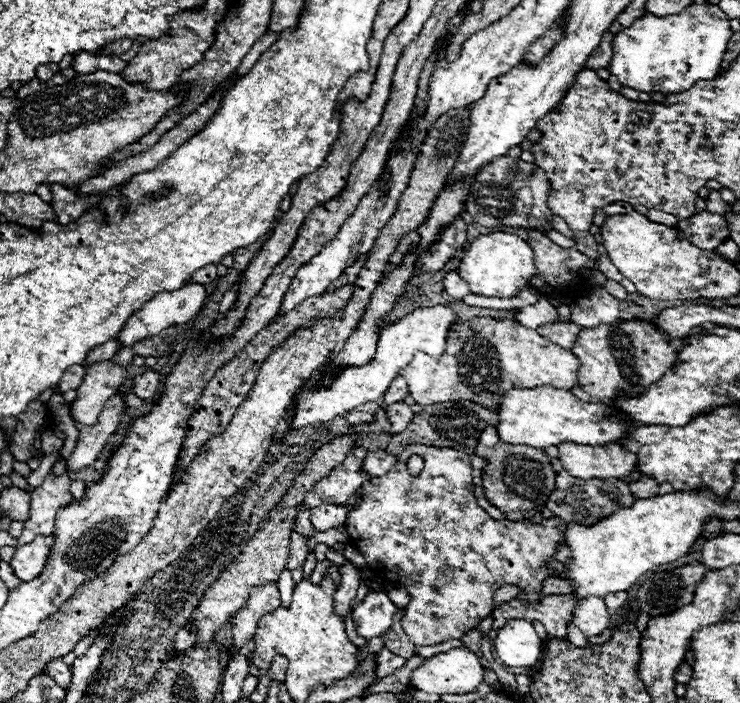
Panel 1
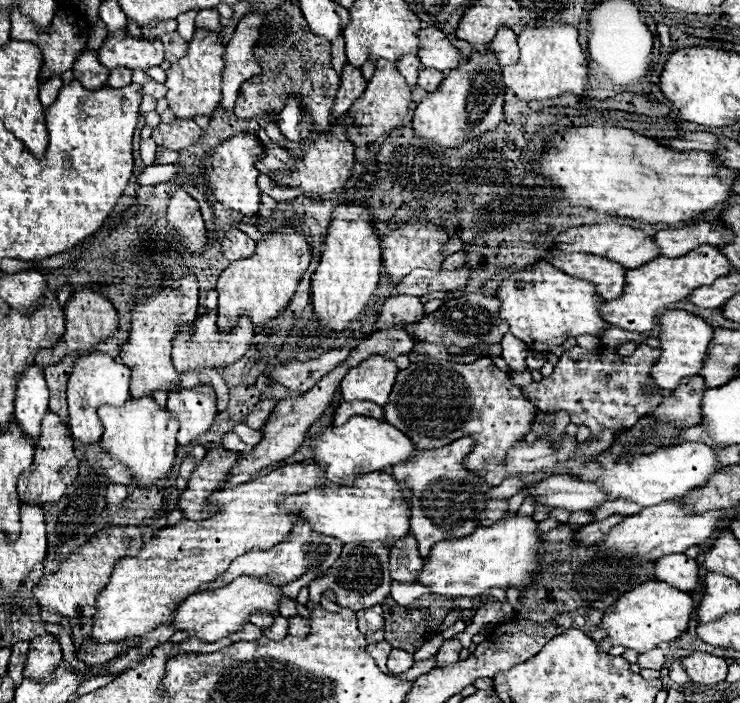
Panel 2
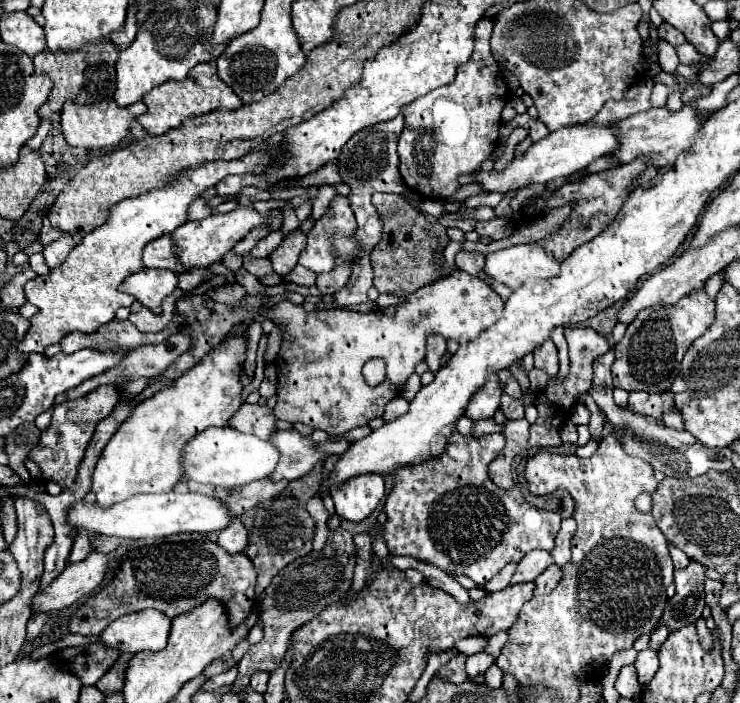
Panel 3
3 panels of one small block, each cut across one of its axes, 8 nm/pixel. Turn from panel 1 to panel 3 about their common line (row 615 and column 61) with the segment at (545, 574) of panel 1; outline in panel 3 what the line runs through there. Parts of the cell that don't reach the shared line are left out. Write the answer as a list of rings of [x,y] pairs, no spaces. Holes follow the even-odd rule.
[[[98,386],[96,390],[88,392],[82,398],[66,400],[58,406],[54,406],[50,428],[42,432],[40,442],[30,450],[30,460],[34,460],[40,466],[40,480],[44,482],[56,482],[60,488],[70,488],[76,480],[78,466],[84,458],[86,446],[94,434],[94,428],[100,420],[104,420],[112,408],[118,402],[118,390],[114,386]]]

